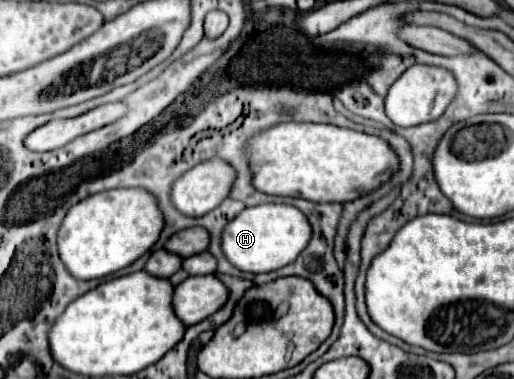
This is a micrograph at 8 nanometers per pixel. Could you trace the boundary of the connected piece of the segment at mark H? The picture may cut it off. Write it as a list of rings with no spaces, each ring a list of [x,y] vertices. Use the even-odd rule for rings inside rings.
[[[261,204],[239,212],[221,232],[221,250],[229,264],[243,272],[271,272],[293,262],[311,238],[311,226],[301,210],[287,204]]]

